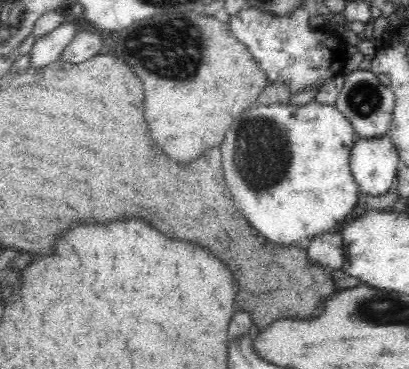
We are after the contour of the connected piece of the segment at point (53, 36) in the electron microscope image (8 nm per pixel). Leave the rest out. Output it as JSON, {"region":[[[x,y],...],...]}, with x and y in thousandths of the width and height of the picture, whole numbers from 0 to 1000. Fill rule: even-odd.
{"region":[[[164,54],[117,92],[88,106],[71,141],[73,184],[115,182],[115,176],[139,165],[196,76],[188,54]]]}

